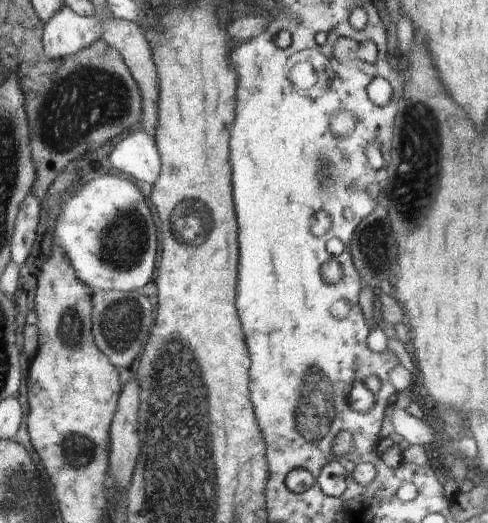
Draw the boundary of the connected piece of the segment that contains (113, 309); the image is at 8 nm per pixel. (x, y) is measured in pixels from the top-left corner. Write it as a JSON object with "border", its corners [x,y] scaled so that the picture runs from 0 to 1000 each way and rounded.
{"border":[[[193,554],[186,593],[189,639],[205,673],[211,673],[223,690],[242,706],[277,700],[287,677],[295,675],[311,620],[316,616],[316,572],[283,556],[215,556]]]}

